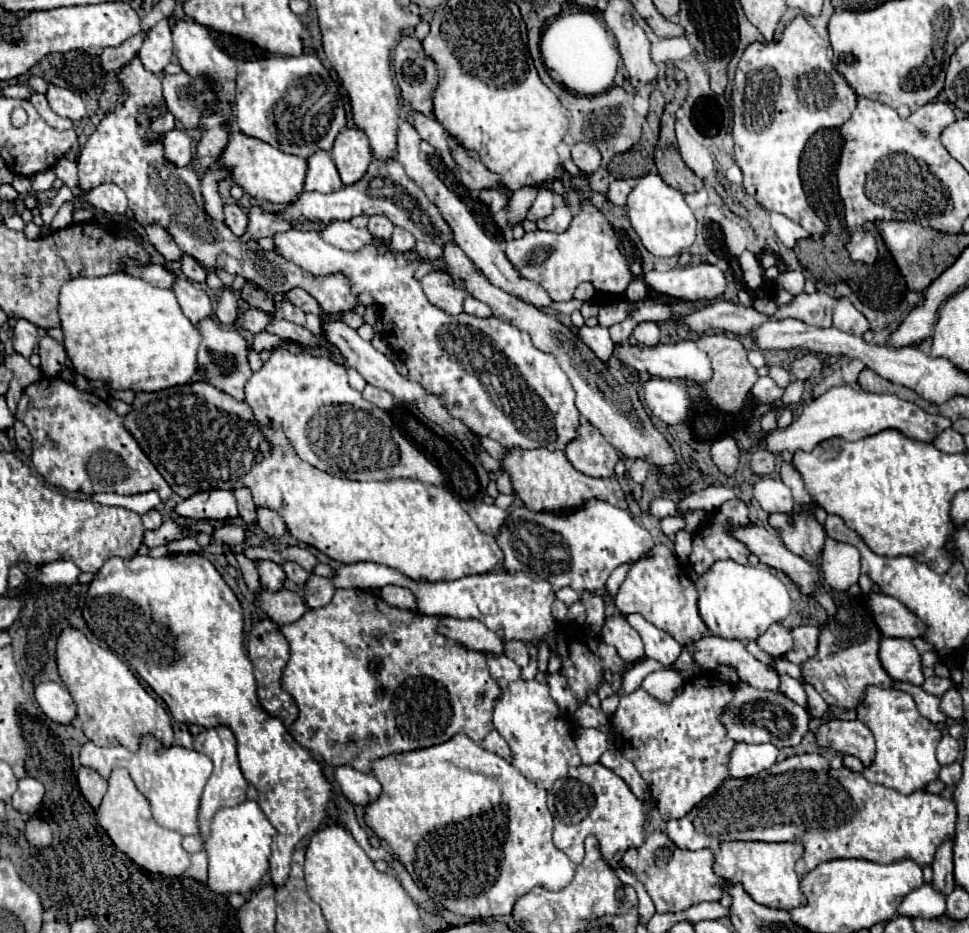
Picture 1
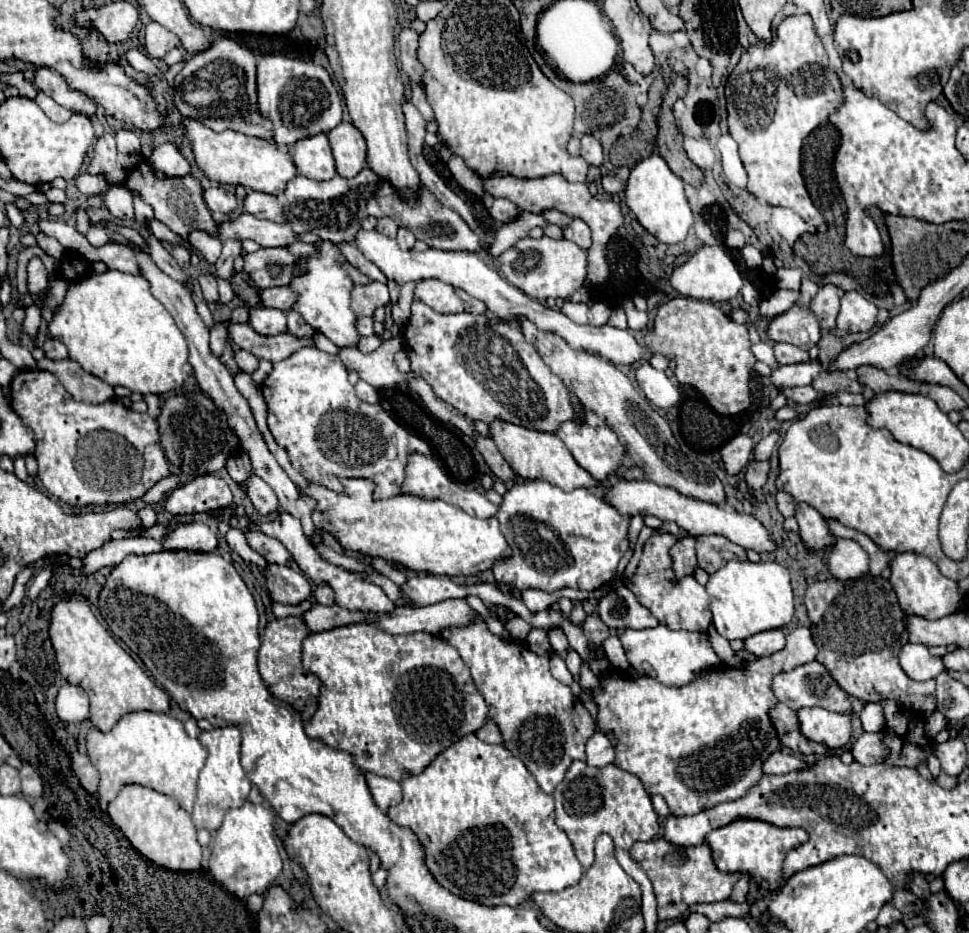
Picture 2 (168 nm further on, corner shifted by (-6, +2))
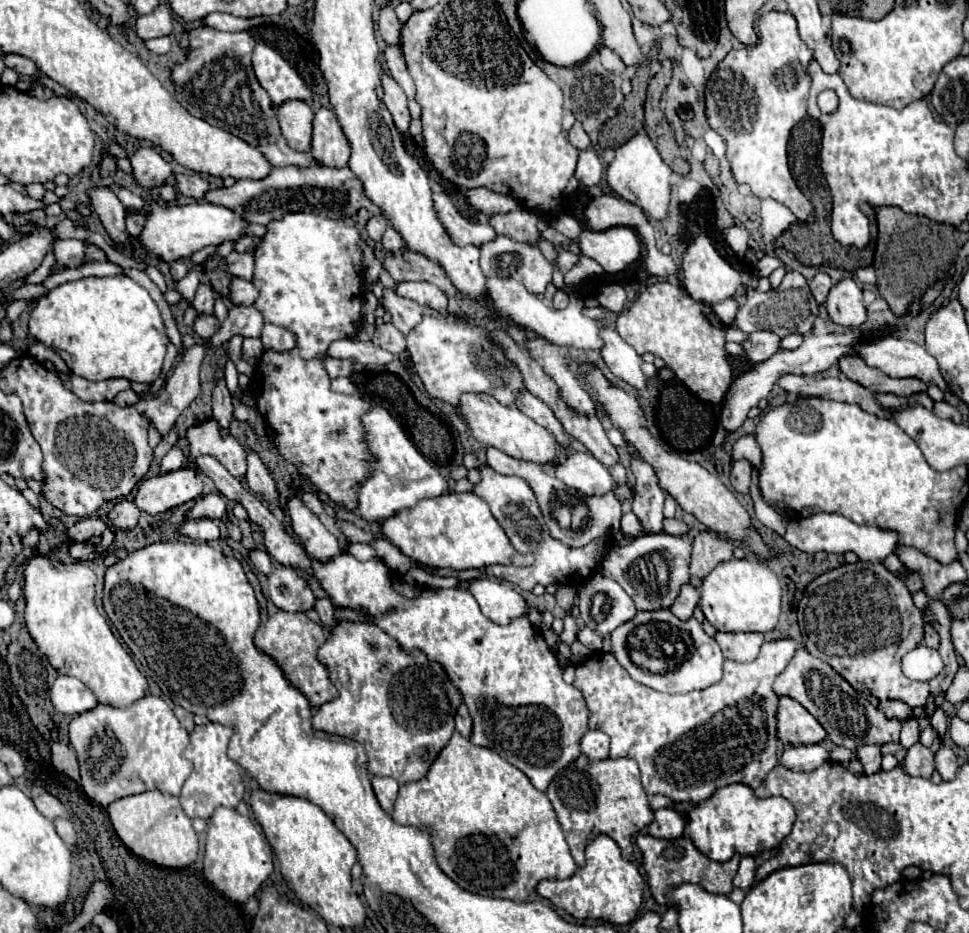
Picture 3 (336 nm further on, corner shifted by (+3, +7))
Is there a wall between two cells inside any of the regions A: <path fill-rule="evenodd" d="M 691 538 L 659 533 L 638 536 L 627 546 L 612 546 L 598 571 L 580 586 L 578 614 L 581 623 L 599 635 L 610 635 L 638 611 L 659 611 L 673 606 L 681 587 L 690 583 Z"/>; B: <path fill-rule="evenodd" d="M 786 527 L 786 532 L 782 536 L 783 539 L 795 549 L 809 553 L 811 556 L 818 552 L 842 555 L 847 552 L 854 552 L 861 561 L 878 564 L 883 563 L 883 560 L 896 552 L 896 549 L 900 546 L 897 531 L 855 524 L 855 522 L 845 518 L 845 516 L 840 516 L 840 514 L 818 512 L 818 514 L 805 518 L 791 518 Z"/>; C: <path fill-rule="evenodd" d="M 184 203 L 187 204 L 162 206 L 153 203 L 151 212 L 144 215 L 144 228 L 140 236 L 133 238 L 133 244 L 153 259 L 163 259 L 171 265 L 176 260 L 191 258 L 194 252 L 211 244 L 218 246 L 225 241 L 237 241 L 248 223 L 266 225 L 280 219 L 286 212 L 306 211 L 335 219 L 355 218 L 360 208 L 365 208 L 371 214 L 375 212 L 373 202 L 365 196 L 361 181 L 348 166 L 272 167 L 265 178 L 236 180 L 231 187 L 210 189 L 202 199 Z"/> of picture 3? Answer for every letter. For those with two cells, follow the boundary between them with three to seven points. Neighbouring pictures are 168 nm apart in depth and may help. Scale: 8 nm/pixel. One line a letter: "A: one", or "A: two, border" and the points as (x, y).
A: two, border (597, 572), (610, 579), (614, 579), (630, 597), (634, 607), (638, 610)
B: one
C: two, border (202, 199), (228, 207), (248, 222)

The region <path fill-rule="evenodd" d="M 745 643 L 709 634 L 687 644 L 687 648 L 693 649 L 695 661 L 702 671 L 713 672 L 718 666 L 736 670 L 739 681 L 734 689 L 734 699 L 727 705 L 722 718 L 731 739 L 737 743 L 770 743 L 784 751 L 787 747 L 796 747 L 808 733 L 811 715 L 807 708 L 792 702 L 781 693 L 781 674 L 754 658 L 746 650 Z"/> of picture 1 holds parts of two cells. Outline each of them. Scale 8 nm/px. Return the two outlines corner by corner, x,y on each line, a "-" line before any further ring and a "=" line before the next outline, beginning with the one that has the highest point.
705,635
698,639
696,642
687,644
687,648
692,648
695,661
702,671
709,670
713,672
718,666
725,666
727,668
733,668
739,677
748,685
751,685
760,691
771,691
774,693
781,692
779,689
781,682
781,674
778,674
772,667
768,667
757,658
754,658
745,647
745,641
722,639
722,637
716,637
716,635
=
739,680
734,689
734,699
724,710
723,723
728,736
737,743
770,743
786,751
787,747
796,747
808,733
811,715
807,708
785,697
783,693
760,691

